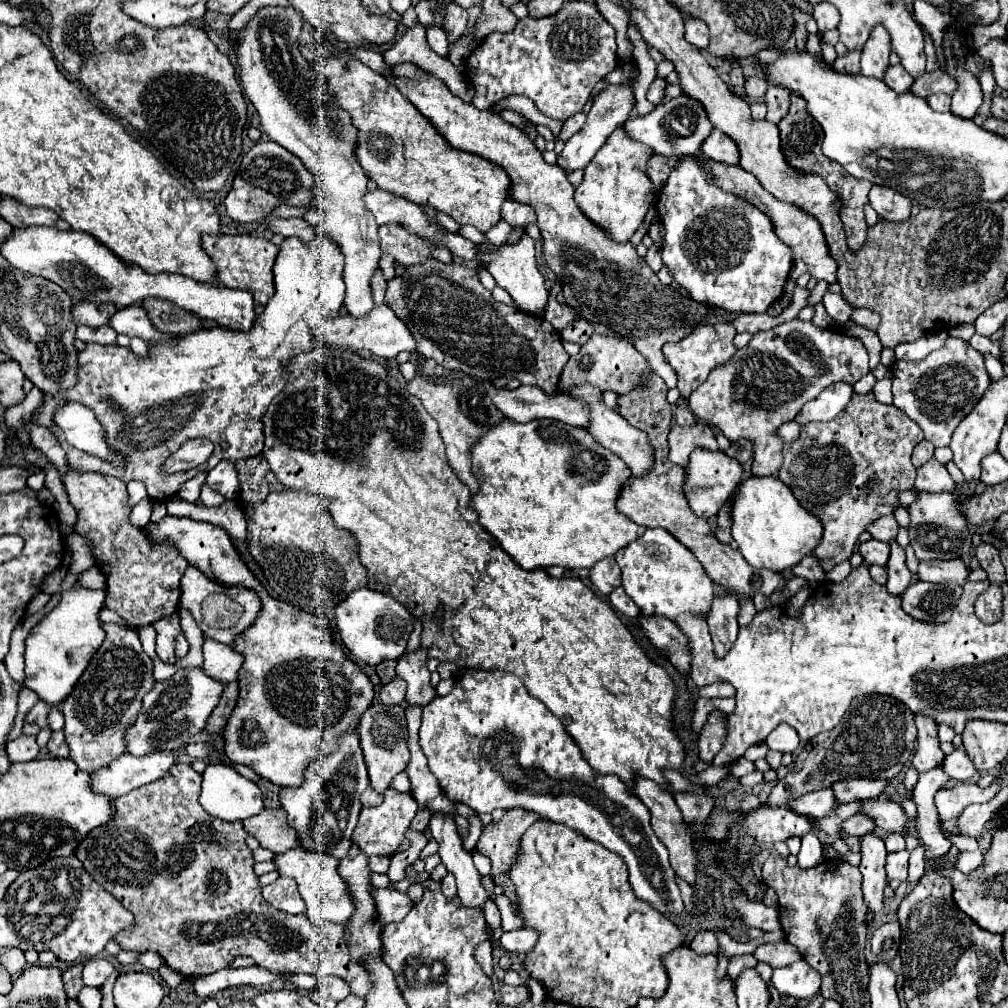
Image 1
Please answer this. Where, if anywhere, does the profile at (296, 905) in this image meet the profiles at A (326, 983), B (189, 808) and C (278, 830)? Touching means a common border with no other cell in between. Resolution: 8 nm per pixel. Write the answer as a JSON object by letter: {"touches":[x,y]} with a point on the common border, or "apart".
{"A":"apart","B":{"touches":[278,908]},"C":"apart"}

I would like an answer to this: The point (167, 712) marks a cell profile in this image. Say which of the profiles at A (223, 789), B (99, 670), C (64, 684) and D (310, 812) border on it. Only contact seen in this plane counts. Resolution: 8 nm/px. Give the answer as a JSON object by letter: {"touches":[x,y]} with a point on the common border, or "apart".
{"A":"apart","B":{"touches":[135,716]},"C":"apart","D":"apart"}

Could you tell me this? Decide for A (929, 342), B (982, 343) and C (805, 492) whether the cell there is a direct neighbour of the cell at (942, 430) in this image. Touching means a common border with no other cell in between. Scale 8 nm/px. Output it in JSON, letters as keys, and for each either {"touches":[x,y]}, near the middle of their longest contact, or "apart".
{"A":{"touches":[925,356]},"B":{"touches":[974,348]},"C":{"touches":[910,418]}}

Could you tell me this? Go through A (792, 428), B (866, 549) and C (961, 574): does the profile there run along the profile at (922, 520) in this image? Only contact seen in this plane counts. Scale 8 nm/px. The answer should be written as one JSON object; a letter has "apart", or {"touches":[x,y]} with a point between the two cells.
{"A":"apart","B":"apart","C":{"touches":[939,559]}}

